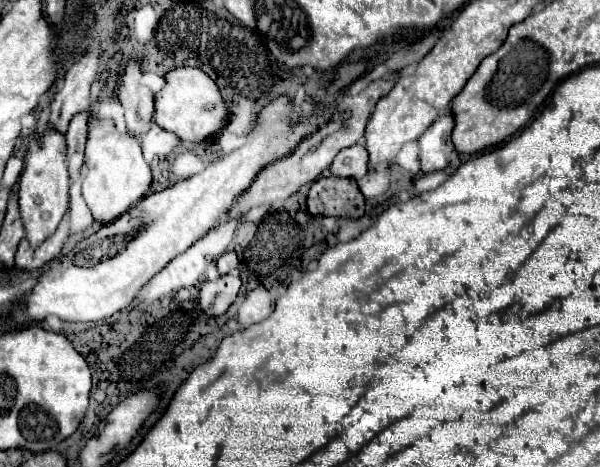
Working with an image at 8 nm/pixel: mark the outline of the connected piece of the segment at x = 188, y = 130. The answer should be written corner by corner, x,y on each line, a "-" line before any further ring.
179,67
165,75
165,87
155,95
155,111
153,123
175,133
181,141
199,143
217,131
221,131
227,121
229,111
219,95
219,89
211,77
207,77
201,69
195,67

